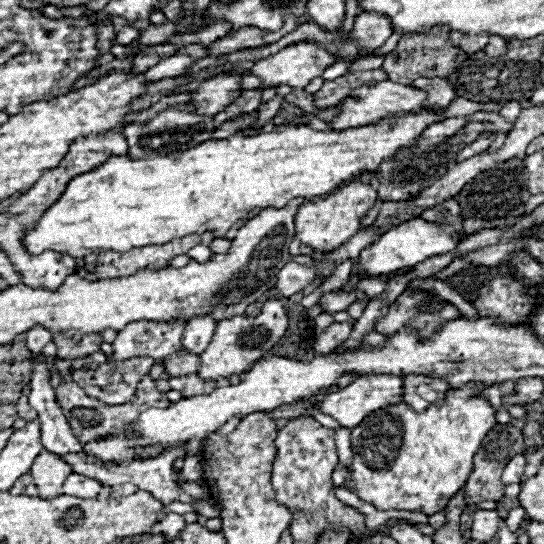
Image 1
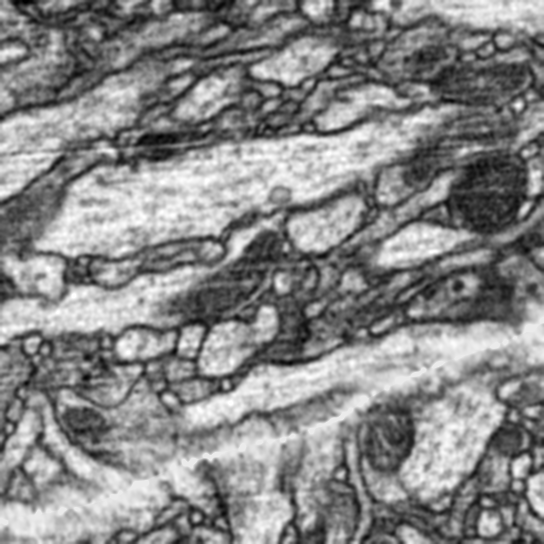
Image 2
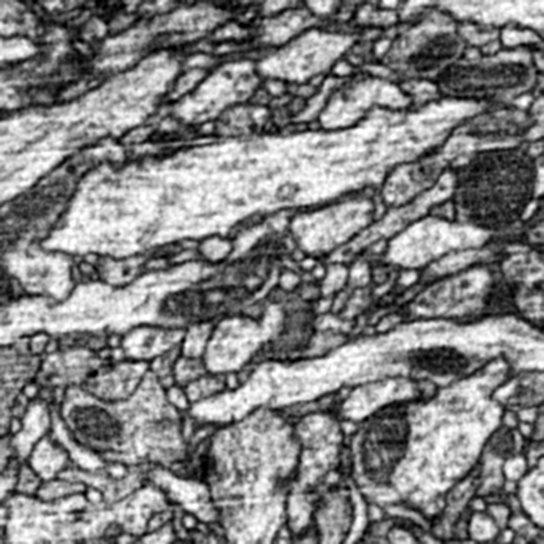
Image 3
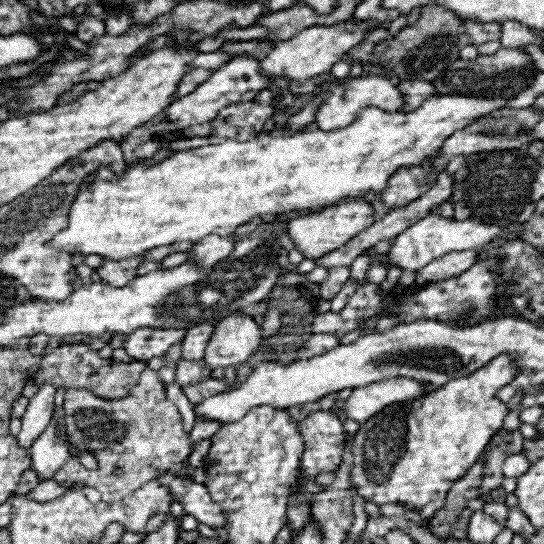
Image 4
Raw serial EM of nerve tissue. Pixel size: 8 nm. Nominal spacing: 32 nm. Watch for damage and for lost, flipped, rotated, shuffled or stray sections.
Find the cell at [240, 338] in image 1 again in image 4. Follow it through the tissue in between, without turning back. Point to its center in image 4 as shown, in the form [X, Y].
[237, 337]

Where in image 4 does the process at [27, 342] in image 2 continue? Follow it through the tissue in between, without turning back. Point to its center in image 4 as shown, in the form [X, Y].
[38, 343]

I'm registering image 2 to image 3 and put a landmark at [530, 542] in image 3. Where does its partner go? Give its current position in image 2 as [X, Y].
[537, 539]

